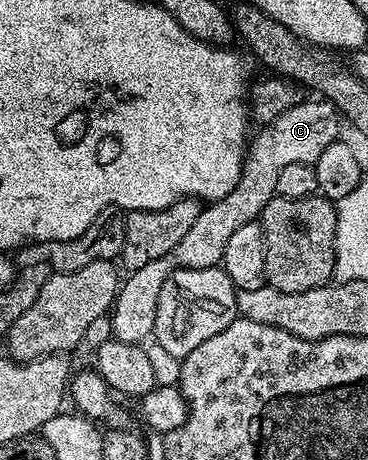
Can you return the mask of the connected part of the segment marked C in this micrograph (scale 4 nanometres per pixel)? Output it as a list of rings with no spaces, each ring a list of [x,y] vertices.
[[[322,97],[293,105],[286,113],[281,113],[277,121],[266,124],[259,136],[250,140],[243,161],[243,172],[233,189],[223,199],[208,202],[200,210],[197,221],[193,221],[193,229],[181,237],[181,241],[165,257],[157,257],[157,261],[149,261],[149,265],[141,265],[141,269],[131,271],[115,296],[113,310],[110,312],[111,334],[121,341],[142,344],[152,338],[157,321],[157,297],[161,293],[161,285],[167,278],[181,267],[205,269],[217,267],[223,262],[225,245],[229,237],[241,225],[256,222],[262,216],[265,205],[274,199],[277,173],[285,169],[285,165],[294,163],[316,164],[321,153],[332,150],[339,135],[341,116],[334,103],[328,103]]]

